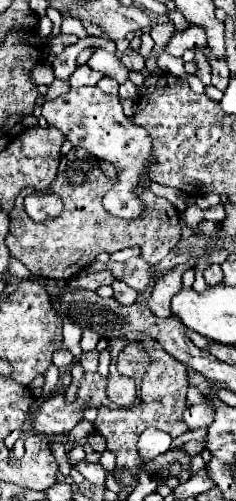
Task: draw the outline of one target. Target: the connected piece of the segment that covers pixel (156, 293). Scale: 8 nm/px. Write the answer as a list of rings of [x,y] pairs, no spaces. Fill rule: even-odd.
[[[189,258],[185,264],[179,264],[171,270],[167,270],[163,276],[159,276],[155,280],[155,288],[151,292],[151,298],[147,302],[147,306],[153,310],[153,314],[157,314],[159,318],[167,318],[171,316],[171,310],[169,310],[169,302],[171,298],[181,290],[181,274],[189,268],[195,266],[195,260]]]

